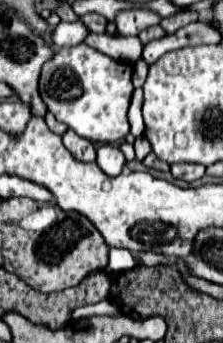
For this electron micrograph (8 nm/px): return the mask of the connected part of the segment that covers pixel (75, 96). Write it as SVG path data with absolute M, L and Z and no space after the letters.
M81 42L77 46L61 48L55 58L43 66L39 90L47 110L81 138L99 144L115 144L129 134L127 108L133 94L131 72L131 64L113 60Z

